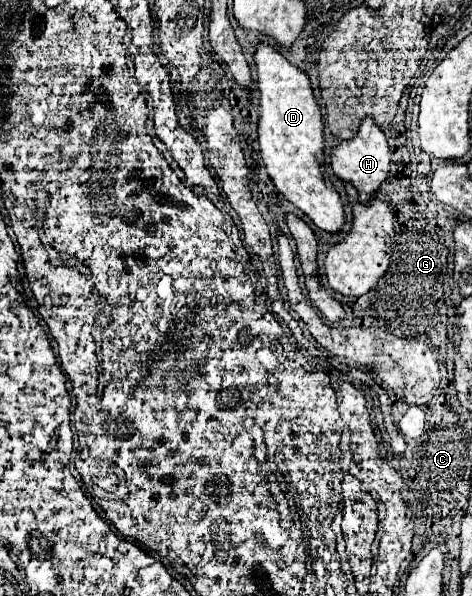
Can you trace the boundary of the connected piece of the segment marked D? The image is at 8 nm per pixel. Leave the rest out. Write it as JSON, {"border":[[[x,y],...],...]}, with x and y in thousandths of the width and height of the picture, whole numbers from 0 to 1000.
{"border":[[[549,74],[544,87],[540,87],[540,107],[544,107],[544,144],[549,144],[549,245],[553,245],[553,258],[557,258],[557,272],[566,282],[570,299],[578,302],[578,309],[587,312],[587,319],[621,342],[629,346],[642,359],[655,362],[655,369],[689,389],[718,389],[731,376],[731,349],[727,339],[714,326],[714,319],[701,312],[701,305],[693,305],[689,292],[684,292],[684,275],[689,275],[689,232],[684,232],[684,195],[680,185],[672,178],[672,168],[663,161],[659,151],[659,138],[650,131],[646,121],[638,121],[633,114],[625,114],[600,91],[583,87],[574,77],[566,74]]]}

